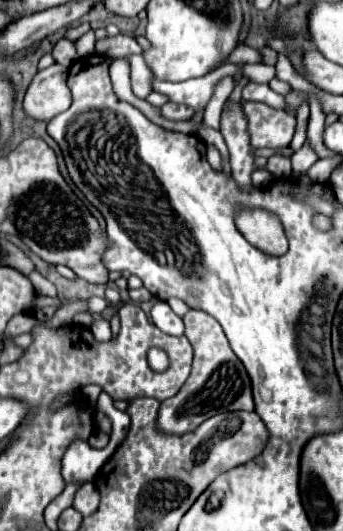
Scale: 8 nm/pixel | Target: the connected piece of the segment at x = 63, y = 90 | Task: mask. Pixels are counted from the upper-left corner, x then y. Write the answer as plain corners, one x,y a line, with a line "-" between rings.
53,64
35,74
23,98
23,112
31,120
49,122
71,104
71,90
67,88
67,68

